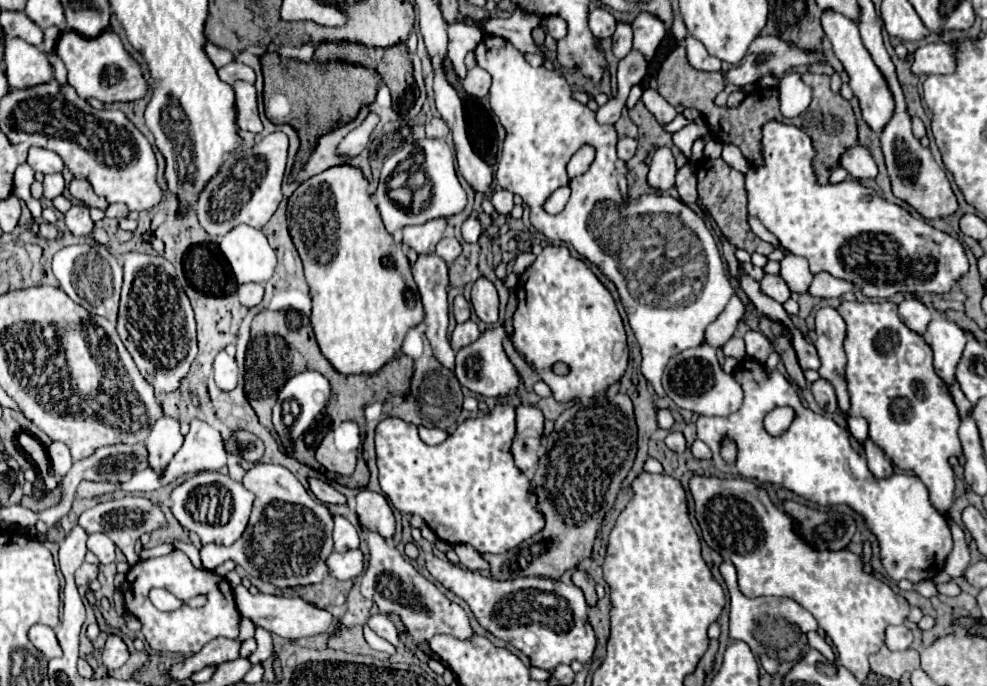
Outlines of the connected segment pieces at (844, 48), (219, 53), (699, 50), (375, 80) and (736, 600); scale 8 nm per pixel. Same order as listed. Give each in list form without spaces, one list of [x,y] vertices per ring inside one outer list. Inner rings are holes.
[[[830,8],[822,12],[822,18],[820,20],[822,20],[824,34],[832,42],[834,54],[840,58],[840,62],[844,64],[844,68],[846,68],[846,72],[850,76],[850,88],[854,90],[856,98],[860,100],[862,118],[868,122],[868,126],[874,132],[880,132],[886,126],[886,122],[890,120],[890,116],[892,116],[894,100],[892,100],[892,94],[888,90],[888,84],[886,84],[884,76],[880,74],[880,70],[876,68],[874,60],[870,58],[868,50],[862,44],[862,38],[860,38],[860,32],[858,32],[858,24],[854,20],[848,20],[848,16],[838,14],[836,10],[830,10]]]
[[[206,42],[206,44],[204,44],[204,52],[206,52],[206,56],[210,58],[210,62],[212,62],[216,68],[222,68],[222,66],[226,66],[228,62],[234,60],[234,56],[232,56],[226,48],[218,48],[218,46],[214,46],[212,42]]]
[[[686,36],[684,38],[684,48],[686,48],[686,56],[690,60],[690,64],[696,68],[696,70],[704,70],[704,72],[716,72],[720,70],[720,60],[716,56],[710,58],[708,50],[704,48],[704,44],[700,40],[696,40],[694,36]]]
[[[264,52],[260,56],[260,66],[264,74],[264,98],[270,98],[274,94],[282,94],[290,102],[290,112],[284,118],[276,118],[276,124],[290,124],[298,136],[300,136],[300,150],[296,154],[294,170],[300,170],[310,156],[310,152],[316,146],[316,140],[320,134],[328,132],[340,122],[352,120],[358,110],[366,104],[370,104],[376,96],[376,90],[380,86],[380,76],[366,66],[360,64],[350,64],[350,62],[302,62],[294,60],[290,56],[280,54],[280,64],[278,64],[278,54]],[[304,76],[314,76],[314,86],[312,82],[306,82]],[[310,130],[312,130],[312,144],[310,144]]]
[[[722,562],[720,574],[730,592],[730,640],[746,642],[756,656],[766,654],[778,662],[798,662],[808,644],[806,634],[818,630],[816,618],[790,598],[746,598],[738,590],[732,562]]]

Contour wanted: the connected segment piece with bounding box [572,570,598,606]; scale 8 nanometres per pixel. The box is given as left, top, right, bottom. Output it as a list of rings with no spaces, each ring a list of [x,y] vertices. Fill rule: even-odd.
[[[574,570],[574,574],[572,574],[572,582],[584,592],[588,606],[596,606],[596,604],[598,604],[598,596],[596,596],[596,590],[594,590],[594,580],[592,580],[592,576],[590,576],[588,572]]]

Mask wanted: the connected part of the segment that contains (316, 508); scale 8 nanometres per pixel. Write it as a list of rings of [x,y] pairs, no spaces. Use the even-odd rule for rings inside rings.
[[[256,464],[246,472],[242,484],[256,496],[248,528],[228,548],[216,544],[202,546],[200,558],[204,568],[214,570],[226,560],[234,560],[250,576],[262,578],[278,588],[322,582],[328,574],[326,560],[334,550],[334,522],[328,506],[314,498],[284,466]]]

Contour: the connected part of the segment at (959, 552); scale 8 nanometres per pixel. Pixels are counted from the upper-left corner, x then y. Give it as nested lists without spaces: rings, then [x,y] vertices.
[[[948,518],[948,526],[950,526],[950,530],[952,530],[954,548],[952,548],[952,552],[948,554],[948,558],[946,558],[944,572],[954,574],[954,576],[960,576],[960,574],[968,568],[968,564],[970,564],[970,550],[968,550],[968,544],[964,542],[964,532],[962,532],[962,528],[960,528],[952,518]]]

